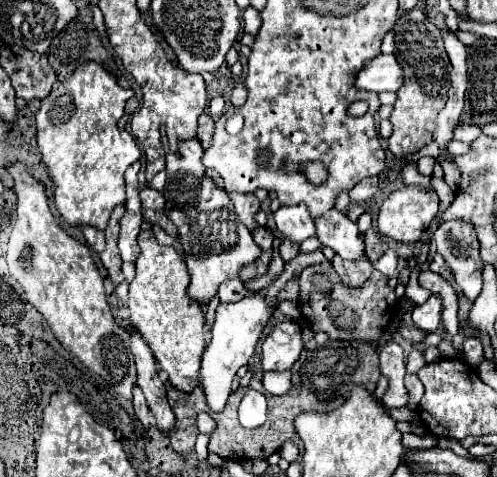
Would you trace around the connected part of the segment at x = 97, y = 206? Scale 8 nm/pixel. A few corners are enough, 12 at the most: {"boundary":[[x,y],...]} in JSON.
{"boundary":[[78,66],[36,114],[54,204],[104,230],[140,158],[132,90]]}

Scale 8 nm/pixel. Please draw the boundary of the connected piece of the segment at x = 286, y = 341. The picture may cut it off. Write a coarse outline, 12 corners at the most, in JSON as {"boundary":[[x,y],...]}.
{"boundary":[[278,322],[262,342],[262,370],[290,370],[304,348],[300,326]]}

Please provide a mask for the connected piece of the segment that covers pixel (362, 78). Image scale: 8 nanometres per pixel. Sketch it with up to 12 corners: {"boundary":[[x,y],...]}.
{"boundary":[[394,54],[366,62],[356,86],[396,92],[404,82]]}

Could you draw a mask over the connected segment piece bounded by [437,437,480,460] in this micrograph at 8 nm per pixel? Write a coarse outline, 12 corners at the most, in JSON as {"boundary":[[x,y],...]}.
{"boundary":[[440,437],[439,448],[452,450],[459,456],[472,460],[468,450],[459,441],[453,438]]}

